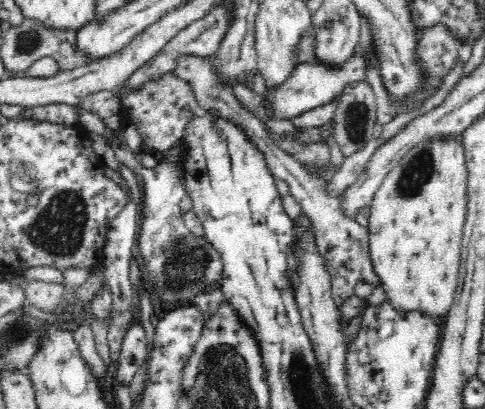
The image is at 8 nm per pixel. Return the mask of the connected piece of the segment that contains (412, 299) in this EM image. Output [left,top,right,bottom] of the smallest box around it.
[368,135,468,322]

